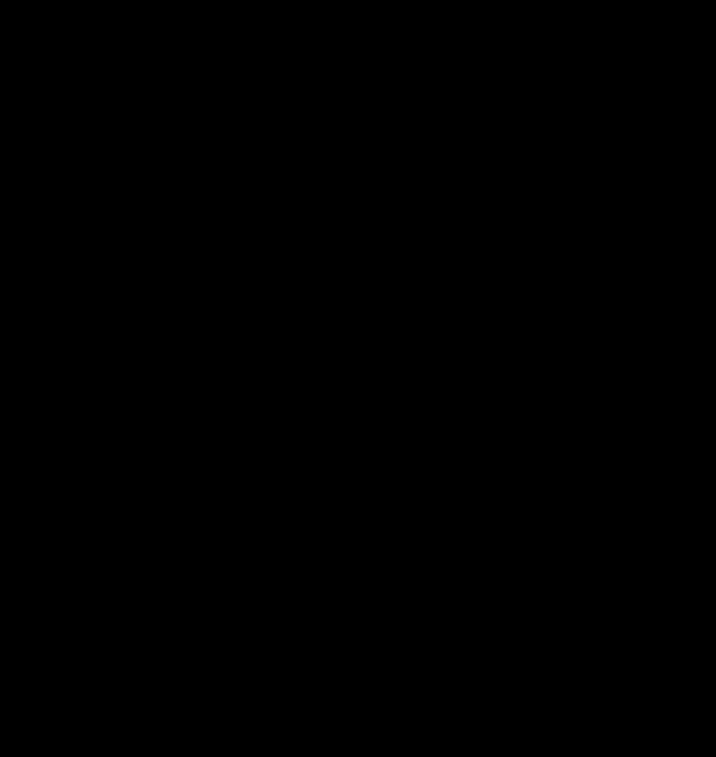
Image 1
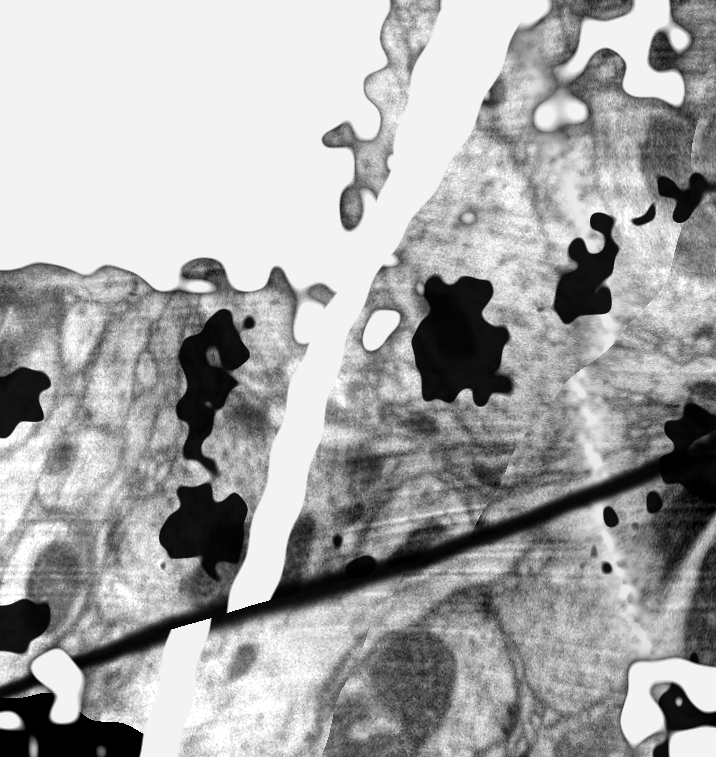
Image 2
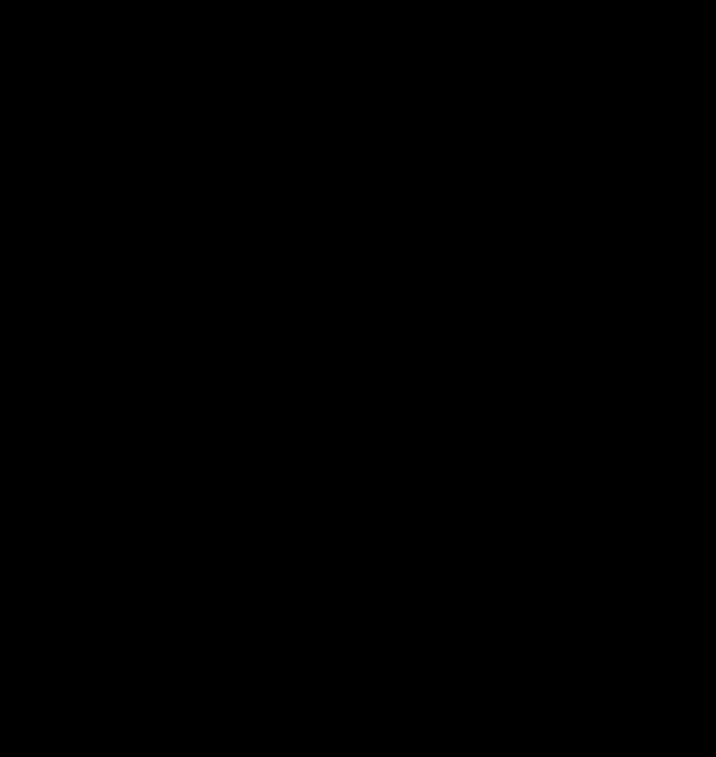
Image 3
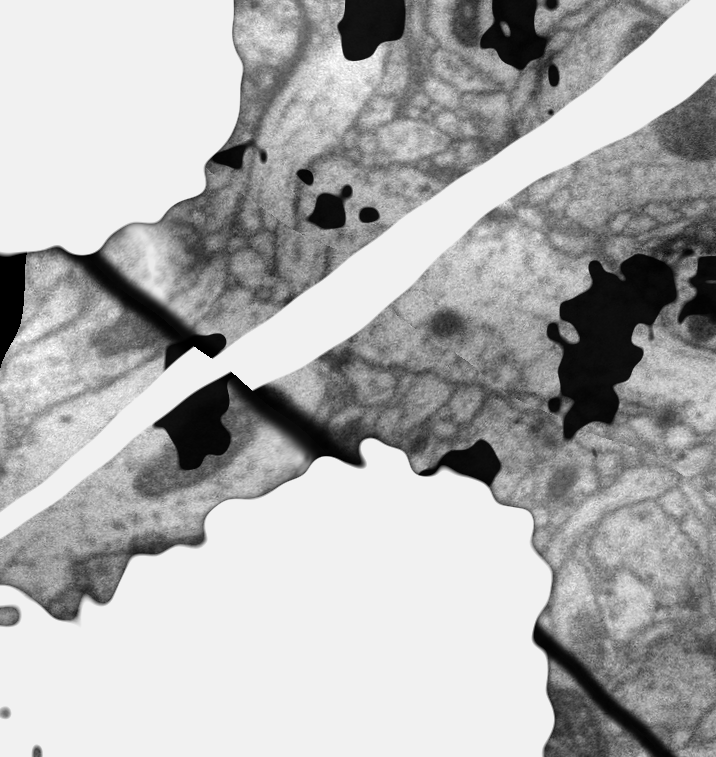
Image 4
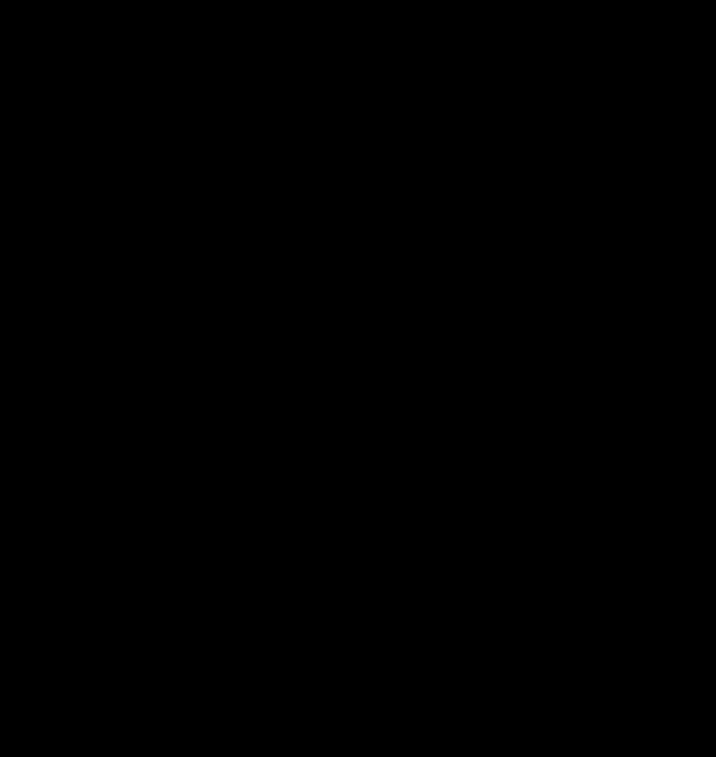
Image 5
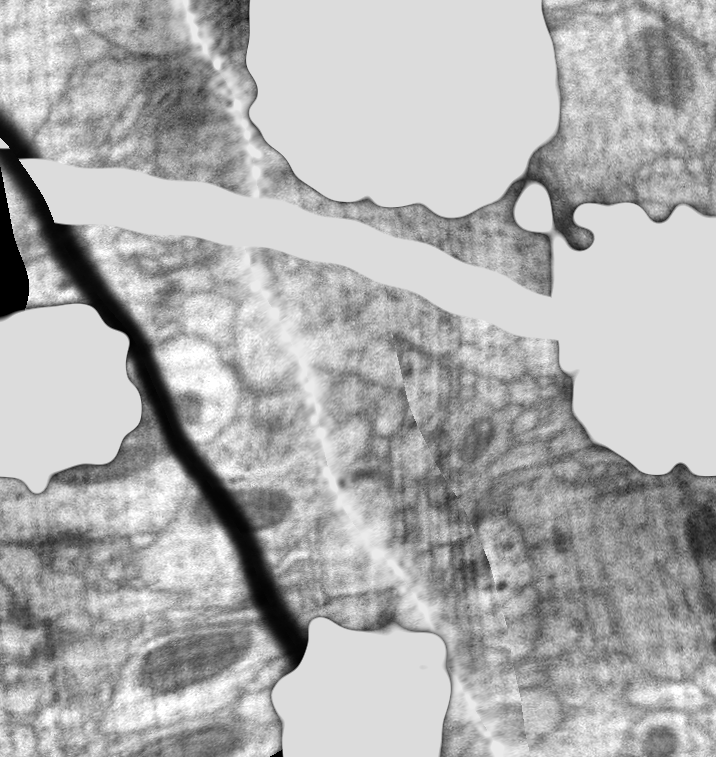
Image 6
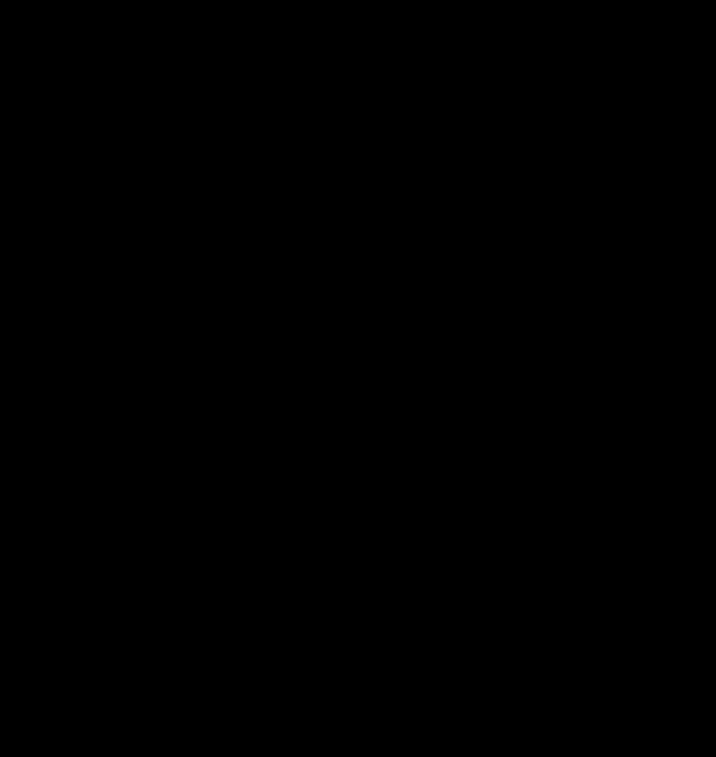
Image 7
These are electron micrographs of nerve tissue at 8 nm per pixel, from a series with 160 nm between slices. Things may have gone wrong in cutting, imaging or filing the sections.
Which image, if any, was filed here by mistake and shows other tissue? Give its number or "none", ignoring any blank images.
none

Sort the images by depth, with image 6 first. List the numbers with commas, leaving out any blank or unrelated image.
6, 4, 2

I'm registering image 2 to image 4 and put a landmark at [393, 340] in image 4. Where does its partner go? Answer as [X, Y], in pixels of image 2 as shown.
[473, 428]

